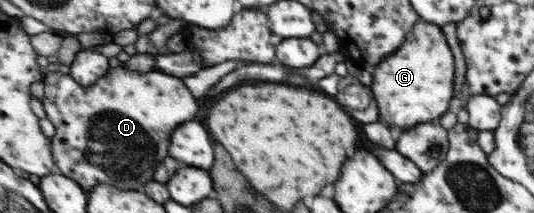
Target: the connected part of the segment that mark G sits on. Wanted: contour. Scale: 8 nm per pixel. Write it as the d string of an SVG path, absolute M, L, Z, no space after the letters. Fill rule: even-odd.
M420 20L412 28L411 34L404 40L403 46L388 55L389 60L383 60L377 70L373 72L373 94L379 104L379 116L385 120L391 128L403 131L419 123L436 121L449 110L451 98L453 98L453 82L455 82L455 64L453 64L453 52L441 32L441 27L428 21Z

